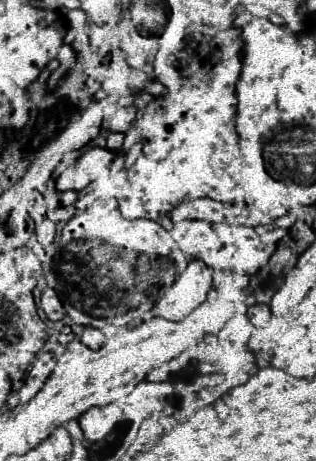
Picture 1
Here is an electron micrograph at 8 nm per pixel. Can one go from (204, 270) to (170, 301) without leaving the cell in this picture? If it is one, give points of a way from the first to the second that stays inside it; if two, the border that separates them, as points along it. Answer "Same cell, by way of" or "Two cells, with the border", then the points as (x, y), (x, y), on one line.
Same cell, by way of (202, 280), (193, 278)

